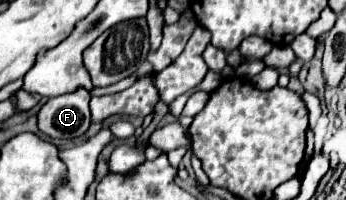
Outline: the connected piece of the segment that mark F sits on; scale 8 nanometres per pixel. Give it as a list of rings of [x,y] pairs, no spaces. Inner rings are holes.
[[[77,88],[71,94],[49,98],[37,116],[39,130],[59,140],[75,140],[83,136],[91,124],[89,98],[91,94],[85,88]]]

